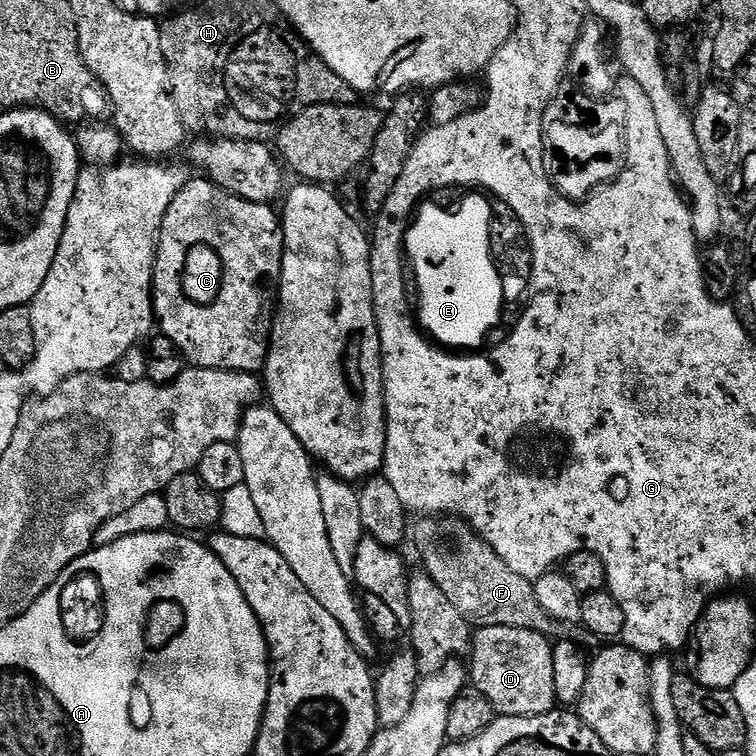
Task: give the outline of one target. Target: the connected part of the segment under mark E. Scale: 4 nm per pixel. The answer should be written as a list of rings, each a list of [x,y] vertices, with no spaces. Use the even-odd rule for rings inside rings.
[[[472,198],[468,200],[467,204],[460,209],[460,212],[455,215],[445,215],[442,211],[439,211],[436,207],[421,208],[422,215],[419,223],[412,228],[409,228],[405,237],[405,246],[410,247],[411,253],[407,256],[411,271],[414,270],[416,276],[416,282],[418,284],[418,292],[420,294],[420,312],[418,308],[418,320],[421,327],[427,332],[427,330],[434,336],[432,337],[437,343],[440,343],[443,347],[459,350],[463,344],[472,344],[474,340],[480,340],[484,337],[484,330],[486,326],[490,326],[494,320],[496,320],[496,314],[484,314],[484,260],[486,260],[486,252],[484,252],[484,202],[478,200],[478,198]]]

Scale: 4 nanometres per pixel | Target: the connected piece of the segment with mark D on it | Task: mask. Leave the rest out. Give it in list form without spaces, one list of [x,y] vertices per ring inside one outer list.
[[[490,626],[475,629],[470,657],[471,683],[492,703],[500,716],[541,716],[557,707],[554,690],[553,641],[532,630],[514,629],[512,626]]]

